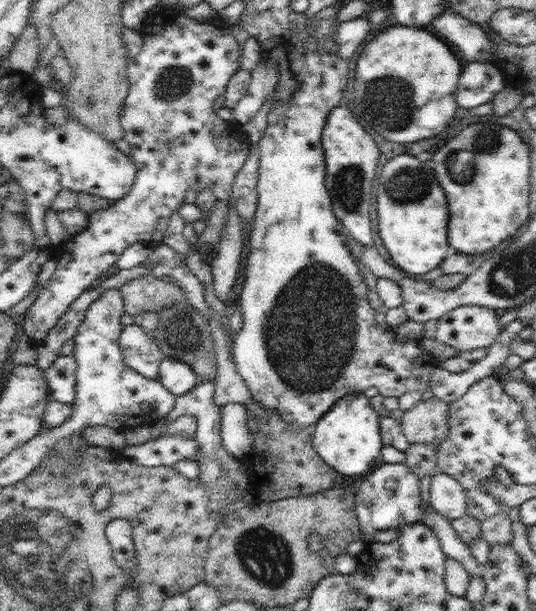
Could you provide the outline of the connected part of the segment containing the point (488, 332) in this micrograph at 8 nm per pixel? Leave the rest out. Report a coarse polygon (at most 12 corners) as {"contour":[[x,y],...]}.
{"contour":[[463,305],[443,314],[434,339],[467,356],[502,329],[494,310]]}

